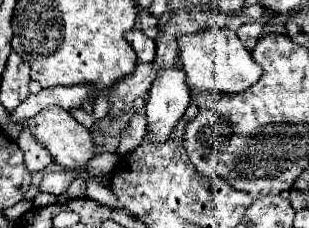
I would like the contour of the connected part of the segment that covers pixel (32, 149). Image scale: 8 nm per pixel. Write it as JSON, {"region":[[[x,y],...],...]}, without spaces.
{"region":[[[26,129],[20,133],[20,137],[18,137],[16,143],[18,143],[18,147],[24,153],[24,163],[26,163],[26,167],[28,167],[30,173],[42,171],[44,167],[48,167],[54,161],[52,155],[44,147],[40,147],[38,141]]]}

